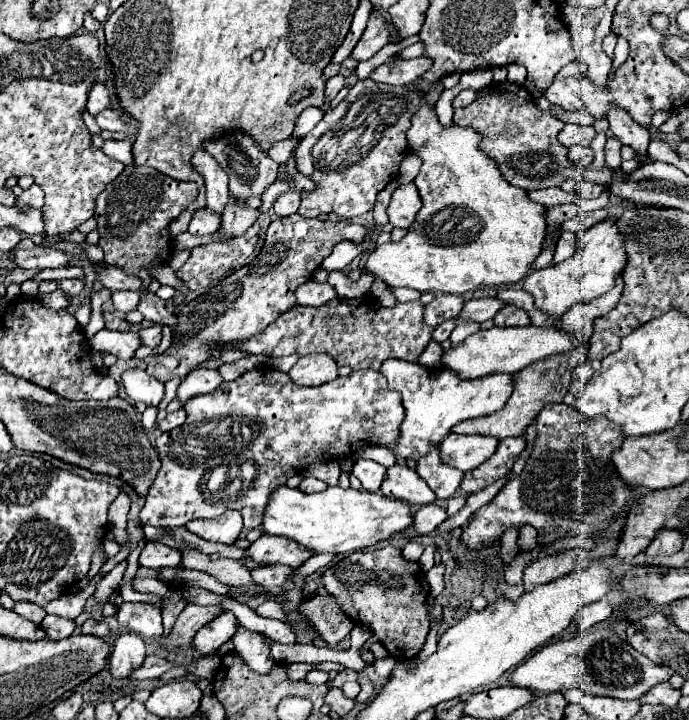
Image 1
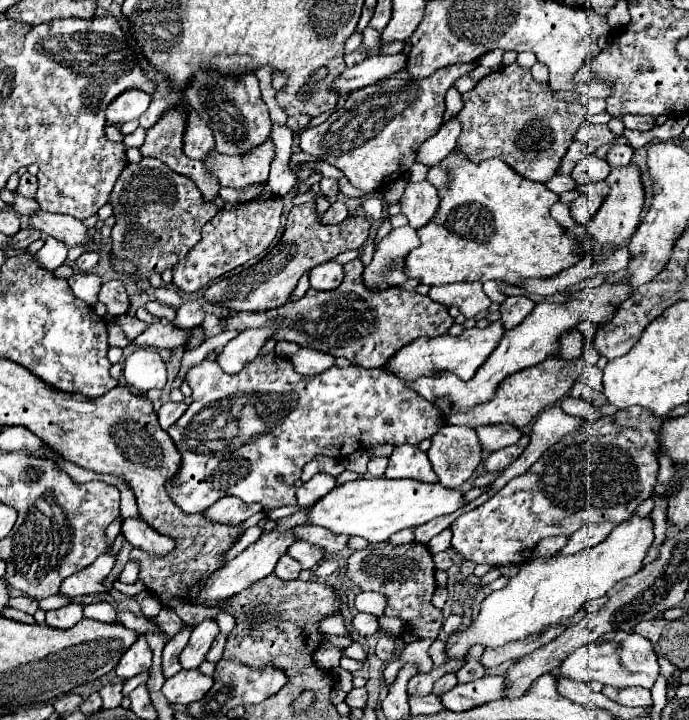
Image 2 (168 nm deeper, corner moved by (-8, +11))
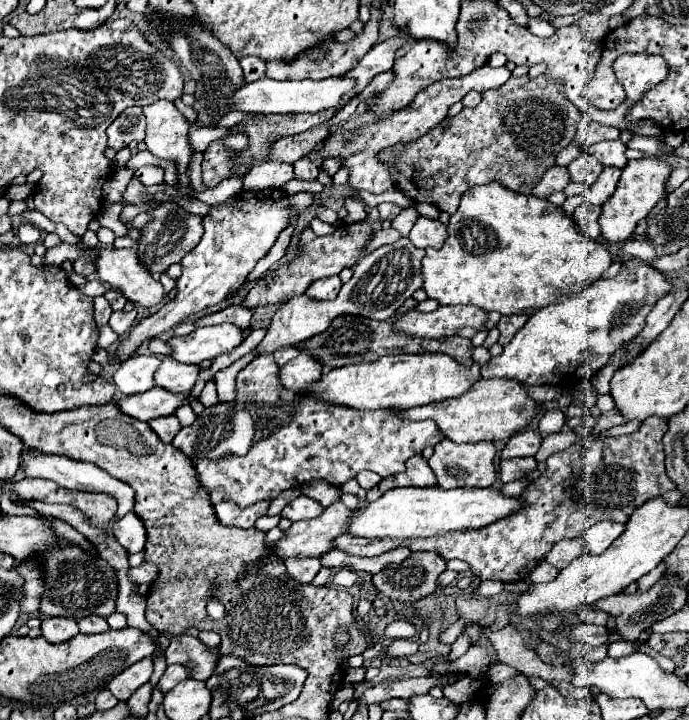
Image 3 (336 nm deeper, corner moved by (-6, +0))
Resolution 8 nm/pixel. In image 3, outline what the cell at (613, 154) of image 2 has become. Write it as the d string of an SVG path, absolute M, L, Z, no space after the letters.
M604 167L604 171L598 177L598 181L586 193L586 199L592 205L602 205L614 193L614 189L616 189L616 185L620 181L620 175L622 175L622 169L618 169L618 167Z

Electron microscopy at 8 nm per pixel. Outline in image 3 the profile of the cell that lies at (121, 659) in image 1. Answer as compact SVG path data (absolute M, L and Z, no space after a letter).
M146 657L134 665L130 665L128 669L124 669L120 675L116 675L108 683L108 689L114 697L118 697L120 701L126 701L140 685L148 683L150 675L152 675L152 657Z

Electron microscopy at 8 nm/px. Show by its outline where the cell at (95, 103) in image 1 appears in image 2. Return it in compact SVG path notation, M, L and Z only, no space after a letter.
M126 90L120 94L106 110L106 120L108 124L124 124L128 120L140 118L150 104L152 96L148 96L142 90Z

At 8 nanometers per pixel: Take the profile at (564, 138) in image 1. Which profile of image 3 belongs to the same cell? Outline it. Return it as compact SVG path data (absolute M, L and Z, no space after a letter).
M618 139L618 141L598 141L590 147L586 147L586 151L596 157L602 165L616 165L616 167L626 167L626 145Z

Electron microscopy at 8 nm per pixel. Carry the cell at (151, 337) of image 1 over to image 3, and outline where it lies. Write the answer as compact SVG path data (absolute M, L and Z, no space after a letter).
M228 305L226 309L208 313L200 319L194 321L194 327L206 327L206 325L220 325L220 323L232 323L236 327L250 327L250 319L252 319L252 311L240 305Z

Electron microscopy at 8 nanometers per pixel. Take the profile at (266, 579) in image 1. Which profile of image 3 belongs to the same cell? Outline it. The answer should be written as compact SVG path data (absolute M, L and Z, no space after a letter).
M310 557L310 559L288 559L286 565L286 571L288 575L298 581L298 583L310 583L314 579L314 575L318 573L318 569L322 567L318 559Z

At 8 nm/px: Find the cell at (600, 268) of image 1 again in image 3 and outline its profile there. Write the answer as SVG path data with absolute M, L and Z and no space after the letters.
M644 157L644 159L632 159L628 161L620 183L614 191L614 195L602 205L602 213L600 213L600 231L602 231L602 239L608 245L616 245L626 241L628 237L632 237L632 231L636 227L636 223L640 219L644 219L648 215L648 211L658 203L658 199L664 195L664 183L670 177L670 165L656 159L656 157Z

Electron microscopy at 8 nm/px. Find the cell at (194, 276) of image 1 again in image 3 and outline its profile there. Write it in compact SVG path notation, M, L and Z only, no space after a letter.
M264 189L264 191L242 191L230 197L226 203L214 205L212 211L204 217L204 235L200 243L182 259L182 275L176 279L176 297L162 305L154 315L144 317L130 335L118 347L118 359L128 359L132 351L146 339L160 335L182 323L188 315L198 313L206 307L212 307L234 293L256 267L256 263L272 249L276 237L288 223L286 207L294 205L298 211L314 203L312 193L288 195L282 189Z

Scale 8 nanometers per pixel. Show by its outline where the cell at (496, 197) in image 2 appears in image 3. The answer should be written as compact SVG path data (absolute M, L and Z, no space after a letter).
M498 181L468 189L460 197L458 211L450 215L446 229L448 237L444 245L440 249L428 247L422 259L422 287L430 299L442 305L476 305L486 311L500 311L502 315L514 315L522 309L542 309L566 295L582 293L590 279L600 279L612 261L606 245L582 235L562 207L556 207L548 199L514 193Z

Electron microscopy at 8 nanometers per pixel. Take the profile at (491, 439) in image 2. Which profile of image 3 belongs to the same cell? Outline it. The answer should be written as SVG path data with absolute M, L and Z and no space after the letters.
M522 431L514 437L510 437L506 441L506 445L502 447L502 459L510 459L510 457L528 457L528 455L536 455L536 451L540 449L540 433L536 431Z

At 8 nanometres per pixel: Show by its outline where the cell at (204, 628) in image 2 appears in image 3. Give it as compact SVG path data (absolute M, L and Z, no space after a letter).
M168 665L168 669L166 669L166 673L162 675L162 679L160 679L160 683L158 683L158 687L166 693L166 691L170 691L174 685L178 685L180 681L186 681L190 677L190 671L186 669L186 665Z

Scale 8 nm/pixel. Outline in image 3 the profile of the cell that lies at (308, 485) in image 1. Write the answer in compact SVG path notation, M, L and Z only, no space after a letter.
M300 495L298 499L294 499L292 503L288 503L282 511L282 517L288 517L290 521L302 521L302 519L312 519L318 517L324 511L324 507L312 499L312 497L304 497Z

